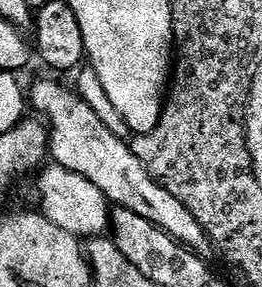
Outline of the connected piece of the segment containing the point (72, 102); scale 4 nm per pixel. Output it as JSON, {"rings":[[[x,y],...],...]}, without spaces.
{"rings":[[[39,81],[29,89],[29,105],[40,113],[36,113],[40,118],[49,122],[49,157],[54,164],[77,175],[85,175],[89,183],[101,187],[112,206],[133,211],[141,215],[141,219],[149,219],[149,223],[164,229],[174,241],[187,246],[192,253],[207,255],[212,252],[207,232],[197,219],[193,219],[189,207],[173,199],[164,185],[147,174],[146,167],[137,159],[130,144],[109,131],[109,127],[97,119],[97,111],[93,111],[74,88],[66,89],[55,81]]]}

